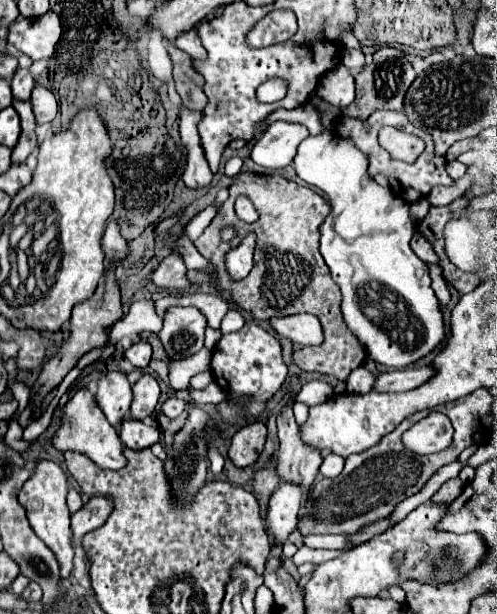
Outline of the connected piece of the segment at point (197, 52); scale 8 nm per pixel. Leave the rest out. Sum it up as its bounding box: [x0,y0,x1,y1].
[174,29,206,59]

